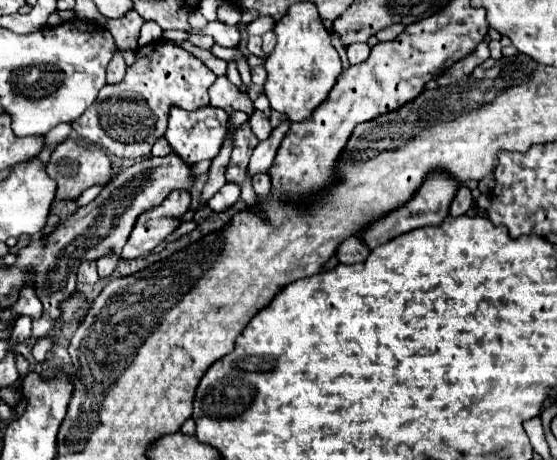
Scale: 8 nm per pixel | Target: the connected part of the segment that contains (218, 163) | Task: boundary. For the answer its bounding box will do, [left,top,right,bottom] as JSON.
[199,133,231,207]

